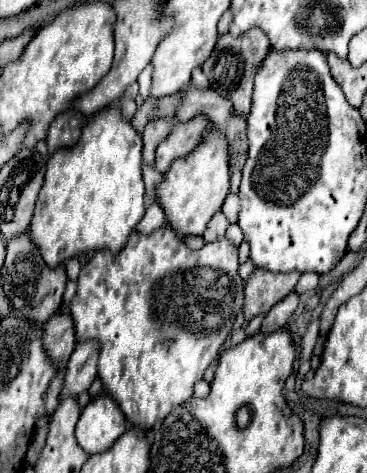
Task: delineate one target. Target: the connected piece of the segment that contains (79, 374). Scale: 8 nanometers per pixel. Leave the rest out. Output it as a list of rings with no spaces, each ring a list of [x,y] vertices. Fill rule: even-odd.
[[[94,340],[76,344],[68,370],[64,376],[64,386],[60,396],[78,396],[80,392],[86,392],[96,378],[96,364],[98,364],[98,344]]]

